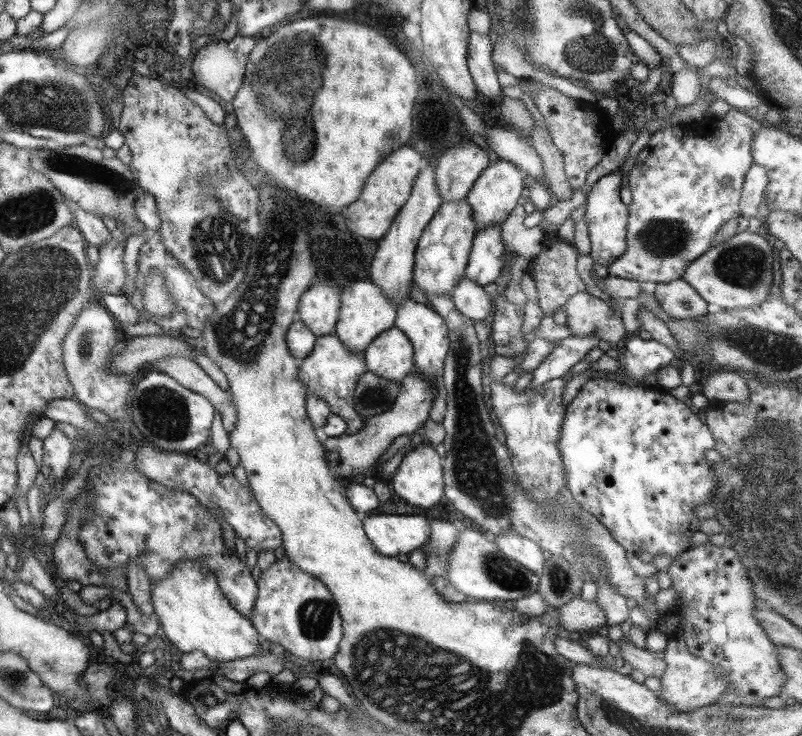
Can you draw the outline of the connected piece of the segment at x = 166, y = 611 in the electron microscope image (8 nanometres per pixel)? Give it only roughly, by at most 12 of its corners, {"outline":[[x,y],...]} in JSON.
{"outline":[[206,567],[151,586],[167,643],[217,662],[262,654]]}

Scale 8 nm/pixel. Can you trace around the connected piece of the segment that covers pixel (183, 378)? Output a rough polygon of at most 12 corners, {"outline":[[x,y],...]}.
{"outline":[[165,355],[149,366],[206,398],[223,430],[233,431],[237,412],[220,389],[195,362]]}

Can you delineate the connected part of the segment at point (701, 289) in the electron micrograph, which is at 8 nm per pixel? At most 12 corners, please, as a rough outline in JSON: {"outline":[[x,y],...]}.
{"outline":[[738,232],[682,279],[721,309],[770,296],[771,239]]}

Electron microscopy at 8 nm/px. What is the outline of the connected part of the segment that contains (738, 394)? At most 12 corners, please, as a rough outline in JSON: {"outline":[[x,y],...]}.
{"outline":[[731,370],[707,373],[701,394],[743,404],[747,385]]}

